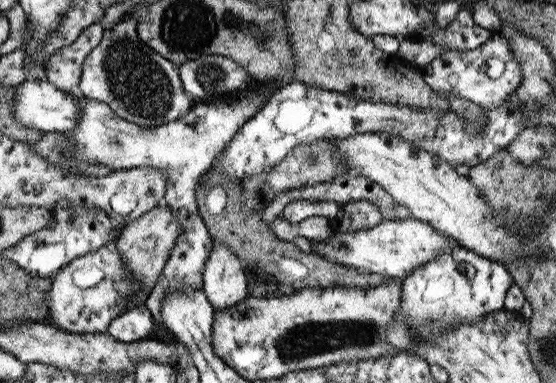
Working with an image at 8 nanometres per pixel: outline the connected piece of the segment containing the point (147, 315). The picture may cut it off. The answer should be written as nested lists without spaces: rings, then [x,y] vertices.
[[[144,304],[126,310],[110,323],[107,333],[120,342],[134,342],[148,338],[152,332],[153,316]]]

